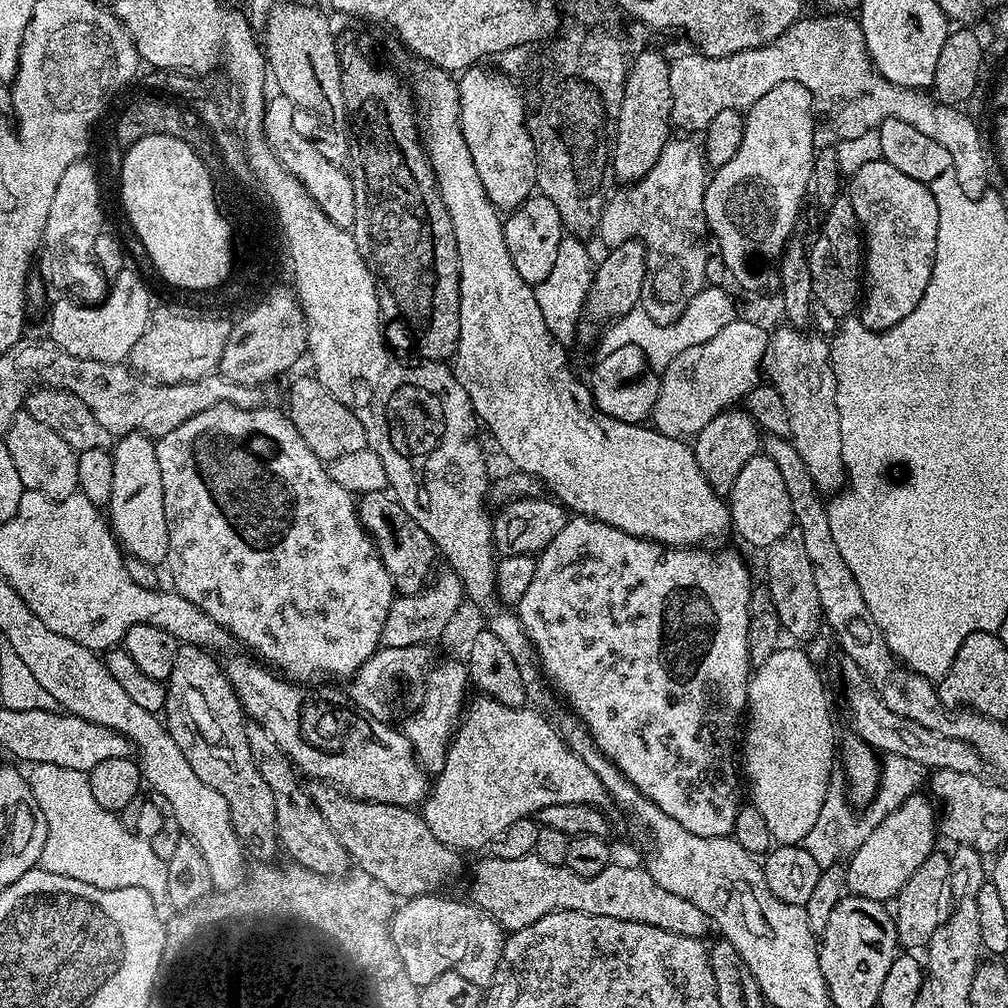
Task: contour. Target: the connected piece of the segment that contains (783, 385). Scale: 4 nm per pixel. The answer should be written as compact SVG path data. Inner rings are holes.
M783 326L770 336L766 357L766 376L782 394L782 403L790 414L790 439L794 450L802 454L810 478L821 493L832 494L846 484L842 462L842 426L836 405L836 375L830 363L830 344L823 335Z

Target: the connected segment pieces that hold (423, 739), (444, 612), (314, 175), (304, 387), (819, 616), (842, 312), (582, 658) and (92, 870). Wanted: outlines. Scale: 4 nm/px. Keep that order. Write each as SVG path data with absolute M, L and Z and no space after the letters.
M463 659L444 660L435 668L436 665L427 673L428 689L423 689L422 699L415 709L417 712L402 724L402 731L410 738L417 760L432 774L438 774L444 768L448 746L466 711L468 688L470 689L468 665Z
M444 570L444 573L438 576L418 594L397 595L393 600L390 614L386 618L386 626L382 626L380 643L383 647L405 648L415 644L427 645L428 640L438 639L447 630L448 623L455 618L460 603L465 603L466 597L464 587L456 572Z
M279 94L273 95L265 105L264 137L274 151L276 157L284 164L290 174L294 174L304 183L304 188L310 198L340 228L351 229L354 222L354 186L352 177L341 165L322 158L319 147L311 144L302 133L296 129L298 109L290 98Z
M315 375L300 376L288 388L288 417L294 422L298 434L302 434L302 442L314 450L319 460L325 462L334 458L342 458L342 454L354 454L354 450L368 447L366 430L362 430L362 422L354 418L354 414L322 382L316 380Z
M793 526L766 549L768 556L768 581L766 587L770 598L774 598L774 610L778 610L781 629L793 636L793 641L812 640L819 634L824 624L822 602L818 598L818 589L814 583L814 569L806 554L806 542L802 530Z
M847 195L837 197L830 215L832 220L821 226L808 252L810 278L813 279L812 294L814 300L826 306L832 315L848 318L857 311L862 300L862 233L858 214L854 214L854 206Z
M579 514L573 515L566 522L566 526L562 526L562 530L556 537L554 542L550 542L550 546L546 546L544 551L539 553L536 569L534 570L534 579L530 581L530 586L526 590L526 594L522 594L518 605L518 615L522 626L526 630L526 634L530 638L532 645L536 647L536 659L540 661L540 667L547 679L550 681L551 687L556 688L564 695L564 700L569 709L588 727L589 734L595 738L596 745L600 748L602 754L606 754L606 758L611 760L614 766L618 766L618 770L622 770L622 774L630 781L634 782L634 786L646 798L650 798L650 802L654 802L654 806L658 806L658 810L662 810L666 814L670 814L670 818L674 818L674 822L686 826L686 830L690 830L690 834L698 834L706 838L714 838L715 836L731 836L734 830L734 822L738 818L738 810L742 807L742 799L740 800L740 788L742 792L742 776L738 771L738 729L742 724L742 717L745 715L748 707L748 682L750 679L750 661L748 659L748 627L750 626L750 598L754 581L748 573L748 568L744 565L744 560L736 552L707 552L707 547L693 546L690 548L670 548L666 544L657 544L655 540L646 540L643 536L631 536L622 530L610 526L601 520L592 520L588 516Z
M33 764L27 778L46 818L46 846L40 855L39 867L50 874L78 878L78 882L86 882L102 890L134 886L138 890L146 890L152 898L168 895L166 861L154 854L151 839L126 830L123 819L117 813L98 806L90 791L87 771Z

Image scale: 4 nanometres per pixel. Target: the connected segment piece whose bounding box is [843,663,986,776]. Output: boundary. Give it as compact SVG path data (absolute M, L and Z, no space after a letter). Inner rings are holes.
M845 663L844 667L844 700L848 703L848 716L852 719L851 730L857 737L877 753L884 756L901 756L918 762L925 770L958 770L958 774L981 775L986 765L982 757L966 742L958 738L946 738L926 726L918 726L910 718L902 718L886 706L886 702L872 689L872 683L858 670L858 666Z

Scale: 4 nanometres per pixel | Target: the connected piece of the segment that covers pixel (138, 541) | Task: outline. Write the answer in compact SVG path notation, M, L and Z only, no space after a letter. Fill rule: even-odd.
M129 432L115 441L111 453L114 483L110 489L110 502L106 505L106 519L112 535L131 559L163 565L170 550L170 530L162 498L162 474L158 471L156 440L138 432Z

